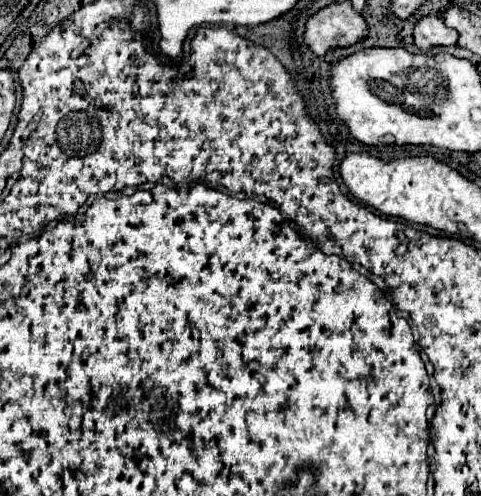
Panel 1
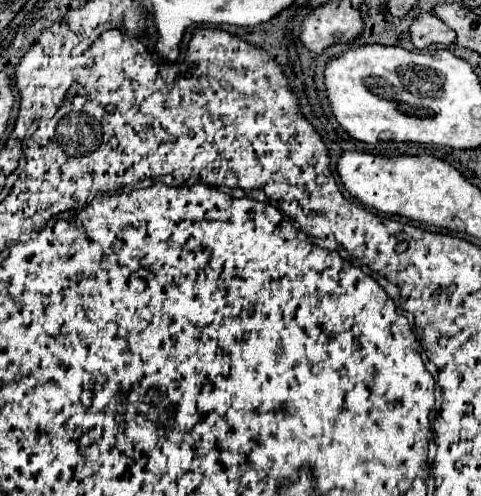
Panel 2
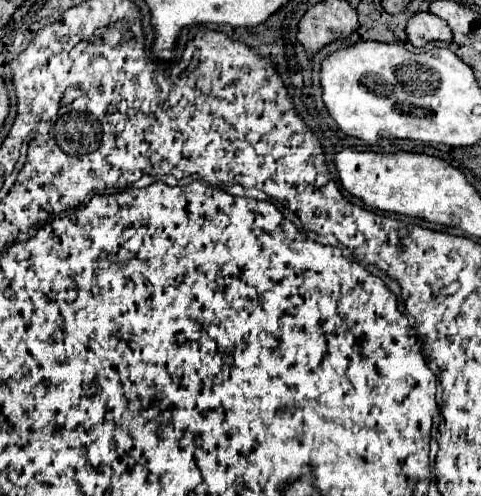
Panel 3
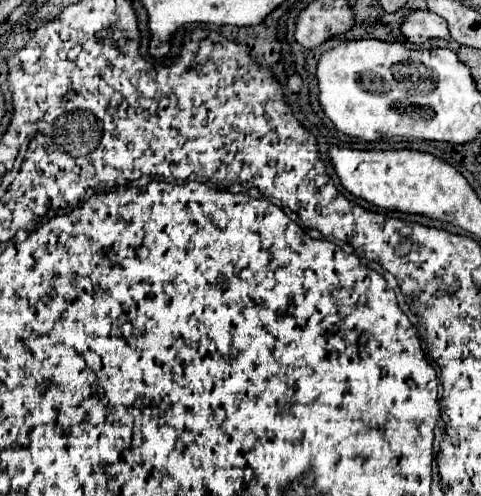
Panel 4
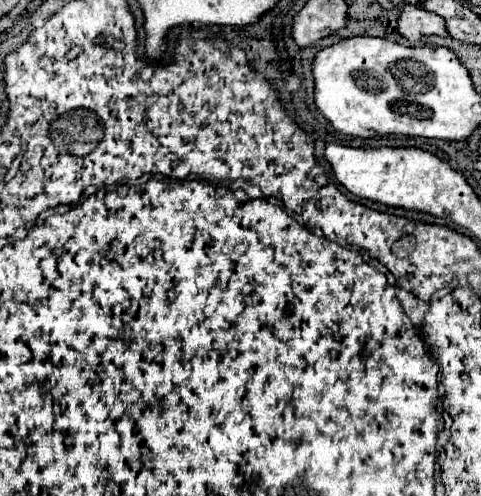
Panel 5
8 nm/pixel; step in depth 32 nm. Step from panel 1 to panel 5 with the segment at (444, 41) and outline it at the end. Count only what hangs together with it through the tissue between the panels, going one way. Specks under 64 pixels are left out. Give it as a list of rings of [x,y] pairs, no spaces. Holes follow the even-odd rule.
[[[410,4],[402,8],[402,14],[398,18],[398,32],[412,44],[418,44],[428,36],[448,36],[446,22],[440,16]]]

